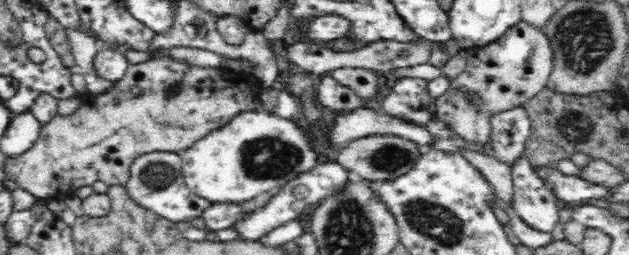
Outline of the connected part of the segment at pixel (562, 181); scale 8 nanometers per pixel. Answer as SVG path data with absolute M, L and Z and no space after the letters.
M549 172L547 179L548 185L555 185L554 192L557 193L557 197L567 203L577 204L587 202L589 199L603 199L613 194L611 187L576 176L565 176L561 172Z

